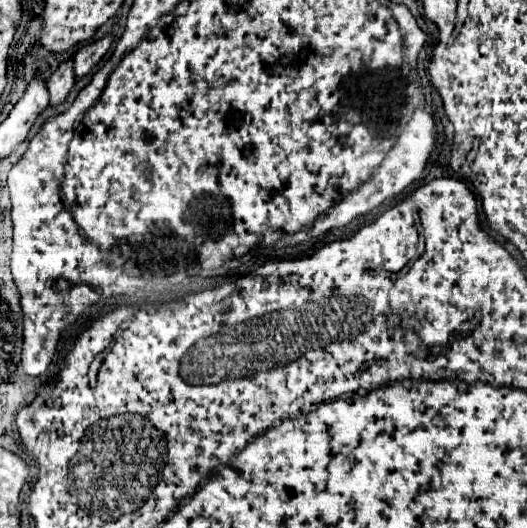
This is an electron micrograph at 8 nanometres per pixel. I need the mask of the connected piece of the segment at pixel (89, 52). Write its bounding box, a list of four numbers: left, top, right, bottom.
[75,36,111,82]

